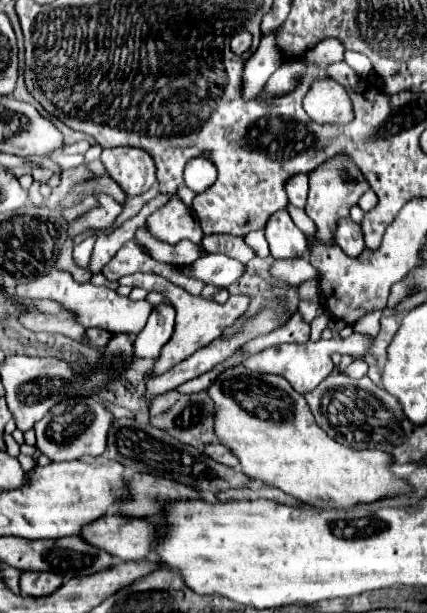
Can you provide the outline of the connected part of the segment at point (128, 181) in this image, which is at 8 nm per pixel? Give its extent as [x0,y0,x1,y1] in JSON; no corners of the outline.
[102,146,156,196]

